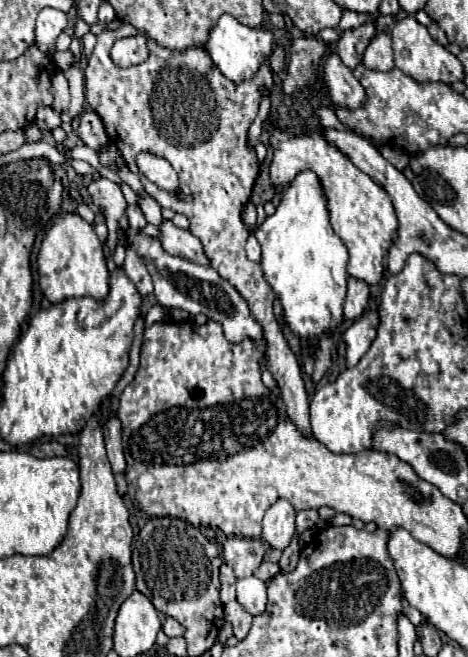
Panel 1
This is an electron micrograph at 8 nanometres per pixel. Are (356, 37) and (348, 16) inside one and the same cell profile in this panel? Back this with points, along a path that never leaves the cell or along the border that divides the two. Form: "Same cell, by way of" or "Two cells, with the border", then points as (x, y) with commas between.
Two cells, with the border (342, 33), (345, 30), (356, 28), (362, 26), (363, 24), (366, 24), (367, 22), (375, 20)

